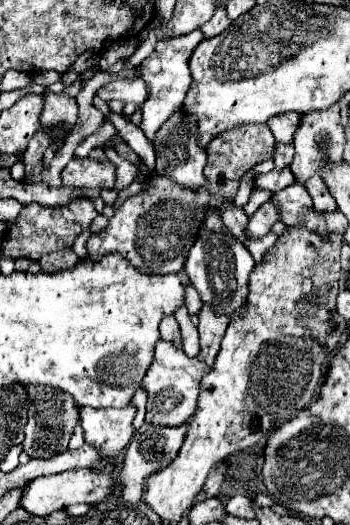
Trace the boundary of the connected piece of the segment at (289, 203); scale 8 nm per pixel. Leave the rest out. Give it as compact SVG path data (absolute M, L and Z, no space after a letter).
M300 182L274 192L272 202L278 204L278 218L286 226L296 226L298 224L298 212L302 208L312 206L312 198Z

